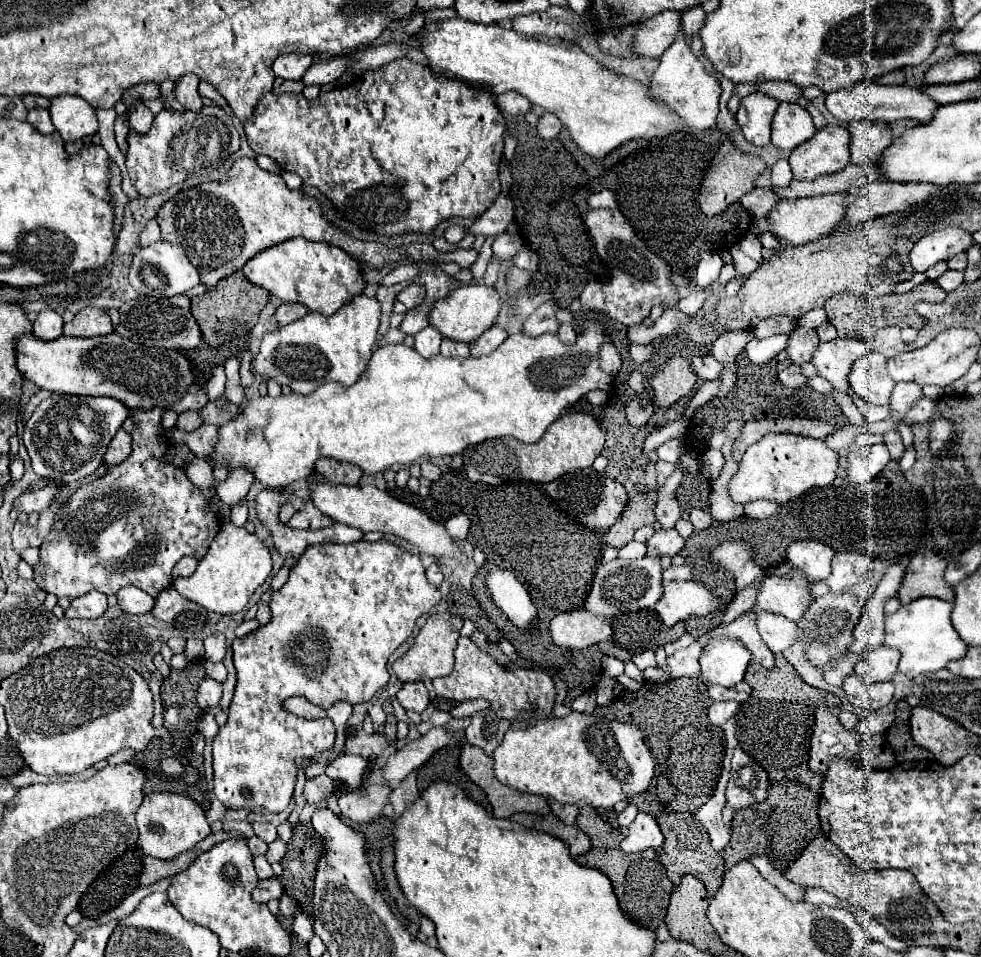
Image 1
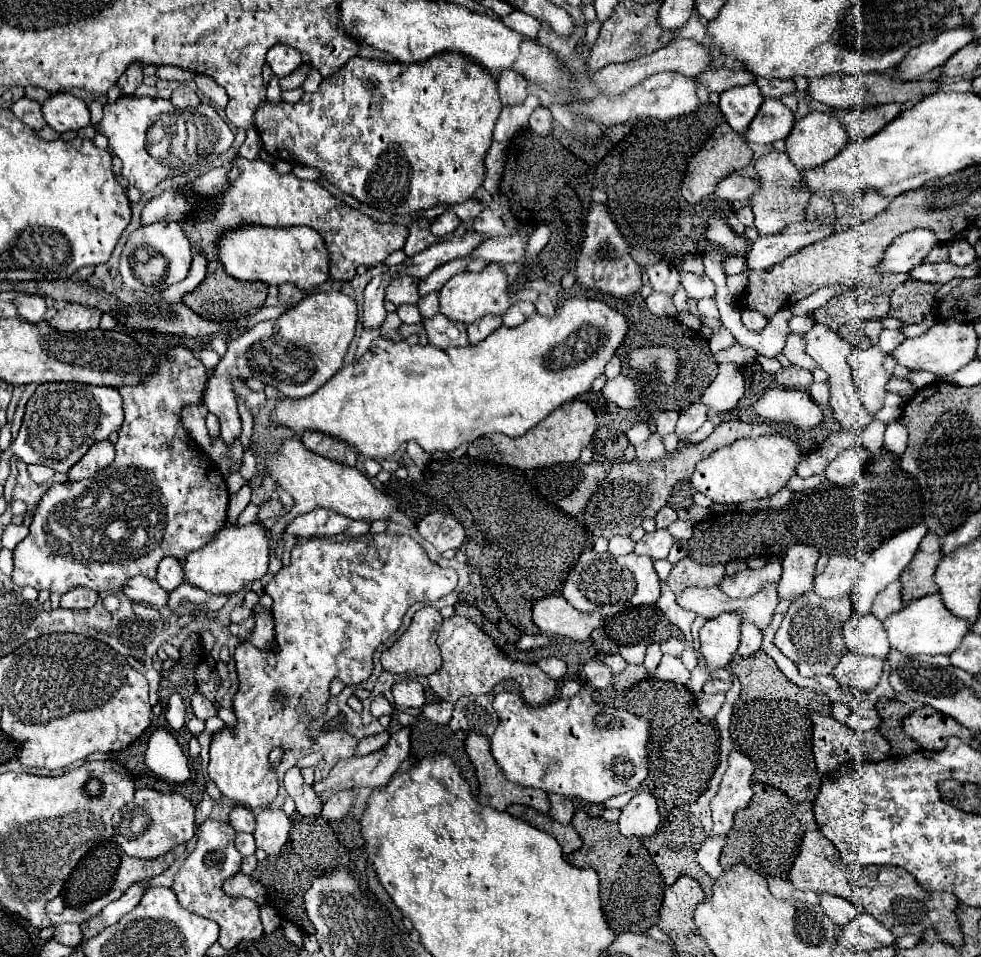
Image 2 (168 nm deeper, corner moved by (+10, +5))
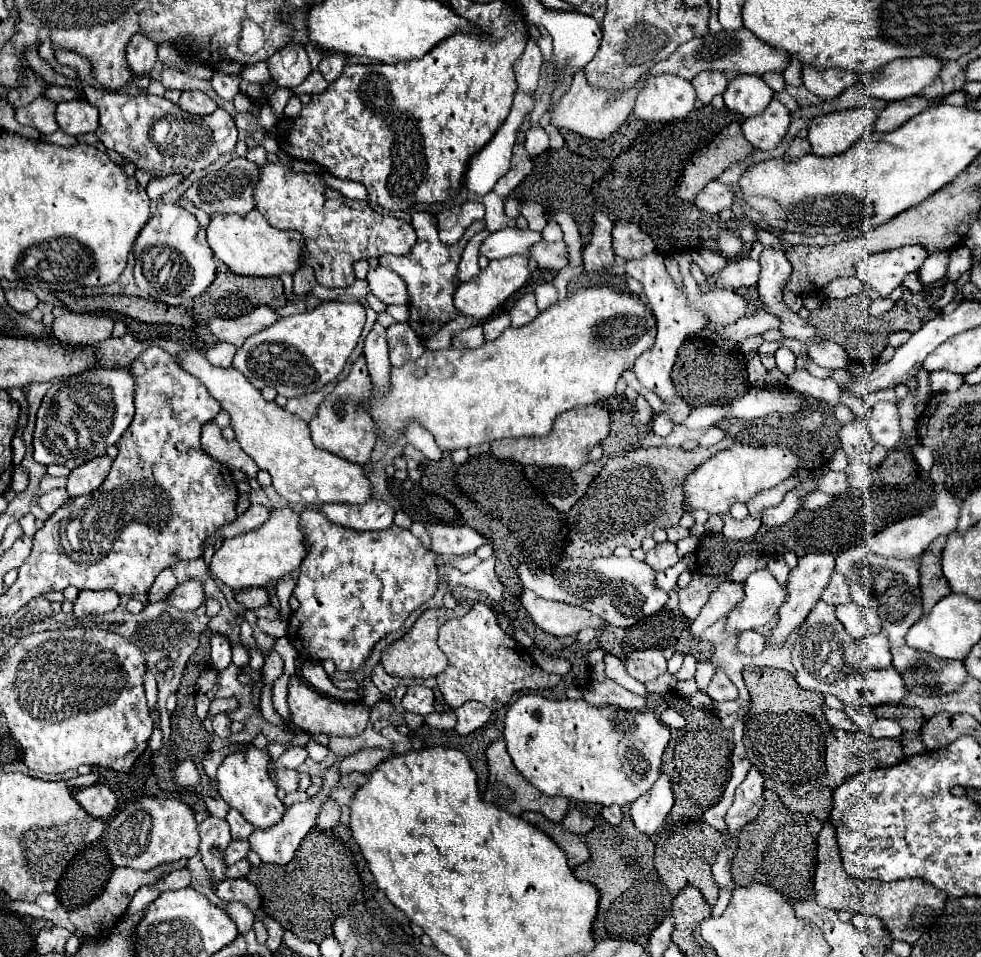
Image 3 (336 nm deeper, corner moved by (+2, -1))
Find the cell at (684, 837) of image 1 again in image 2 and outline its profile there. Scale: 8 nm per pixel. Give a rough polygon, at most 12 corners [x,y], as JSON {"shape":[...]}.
{"shape":[[660,810],[644,838],[664,882],[692,876],[706,896],[712,878],[696,862],[702,824],[682,810]]}

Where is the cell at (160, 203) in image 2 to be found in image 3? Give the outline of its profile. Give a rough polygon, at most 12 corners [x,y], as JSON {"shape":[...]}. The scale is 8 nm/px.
{"shape":[[234,158],[184,198],[214,214],[248,214],[260,168]]}

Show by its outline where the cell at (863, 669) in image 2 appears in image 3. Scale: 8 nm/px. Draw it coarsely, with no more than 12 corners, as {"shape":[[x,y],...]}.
{"shape":[[886,632],[856,642],[858,666],[890,666]]}

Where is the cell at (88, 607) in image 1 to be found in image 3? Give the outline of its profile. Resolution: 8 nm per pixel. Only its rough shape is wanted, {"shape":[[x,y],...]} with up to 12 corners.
{"shape":[[82,590],[74,616],[102,616],[118,606],[110,590]]}

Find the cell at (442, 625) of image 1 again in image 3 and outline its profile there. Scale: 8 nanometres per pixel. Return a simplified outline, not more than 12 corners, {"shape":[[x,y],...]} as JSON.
{"shape":[[430,608],[384,652],[390,676],[434,678],[446,670],[436,644],[448,618],[468,612]]}

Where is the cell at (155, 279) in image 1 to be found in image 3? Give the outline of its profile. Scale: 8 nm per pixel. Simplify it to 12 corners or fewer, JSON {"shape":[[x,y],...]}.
{"shape":[[160,202],[134,242],[136,286],[182,306],[216,278],[206,230]]}

